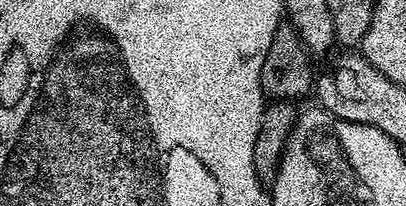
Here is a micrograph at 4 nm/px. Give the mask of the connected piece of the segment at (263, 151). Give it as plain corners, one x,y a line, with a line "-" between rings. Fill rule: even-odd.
280,22
273,34
273,42
269,42
269,54
265,54
265,62
261,66
261,86
264,97
279,100
276,104
268,103
263,109
261,130
257,134
257,146
253,146
253,166
260,180
274,181
275,171
283,157
287,139
295,125
297,108
286,104
283,100
299,100
302,96
312,95
313,72
311,76
312,57
307,47
301,42
297,30
290,22

